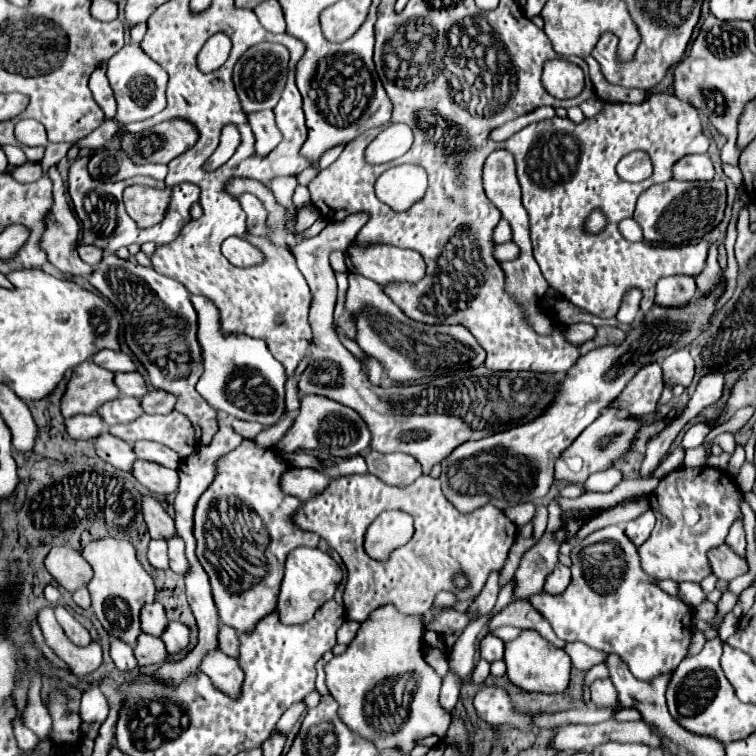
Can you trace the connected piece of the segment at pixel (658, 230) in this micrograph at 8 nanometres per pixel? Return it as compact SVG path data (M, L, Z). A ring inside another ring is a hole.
M720 178L710 182L680 182L668 180L664 184L650 186L638 198L634 220L642 226L644 238L658 246L684 246L700 240L724 218L726 208L726 186Z

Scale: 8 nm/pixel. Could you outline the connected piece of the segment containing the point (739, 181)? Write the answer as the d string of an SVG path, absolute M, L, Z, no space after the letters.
M722 163L725 175L738 187L743 184L743 175L739 166Z

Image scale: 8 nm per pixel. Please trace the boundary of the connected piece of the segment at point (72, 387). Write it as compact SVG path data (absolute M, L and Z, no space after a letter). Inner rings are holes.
M82 362L76 366L60 398L60 412L64 418L74 414L92 414L104 402L118 398L120 392L112 380L114 374L94 362Z

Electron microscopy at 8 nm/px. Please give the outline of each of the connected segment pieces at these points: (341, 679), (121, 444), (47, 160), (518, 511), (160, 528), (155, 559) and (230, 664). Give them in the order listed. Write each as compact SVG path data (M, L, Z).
M384 606L376 610L358 630L358 636L350 642L348 650L340 656L334 656L326 666L326 686L338 702L338 714L340 720L354 732L360 734L360 738L374 742L378 752L386 748L398 748L404 754L410 754L410 750L416 744L436 746L444 740L452 716L448 710L440 706L440 682L442 678L426 664L422 656L422 624L416 616L406 616L394 610L394 606Z
M108 432L100 434L100 438L94 438L92 442L94 442L94 448L96 448L96 454L104 462L108 462L108 464L112 464L112 466L116 466L120 470L130 470L132 462L136 460L136 456L132 452L132 446L128 442L124 442L124 440L114 438Z
M48 144L48 146L46 146L46 154L44 154L42 162L40 162L42 168L46 170L46 168L50 168L52 164L58 164L58 162L66 156L68 148L70 148L70 144Z
M518 504L518 506L512 506L508 510L504 510L504 514L516 524L516 526L524 526L532 520L534 516L534 504Z
M144 496L140 504L142 504L144 522L146 522L148 532L150 532L152 538L170 538L170 536L176 536L172 518L164 512L164 508L160 506L160 502L156 498Z
M150 540L148 544L148 552L146 552L148 562L154 568L168 568L168 556L166 556L166 540Z
M212 650L202 658L200 672L204 672L222 692L236 696L240 692L240 684L244 680L244 674L236 662L236 658L226 656L220 650Z

